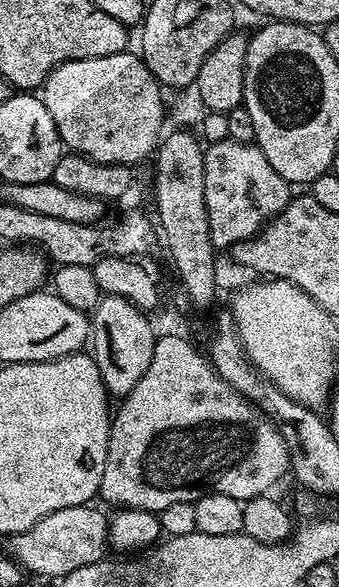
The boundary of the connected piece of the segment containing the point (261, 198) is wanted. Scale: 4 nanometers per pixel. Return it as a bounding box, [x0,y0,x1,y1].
[205,138,291,251]

